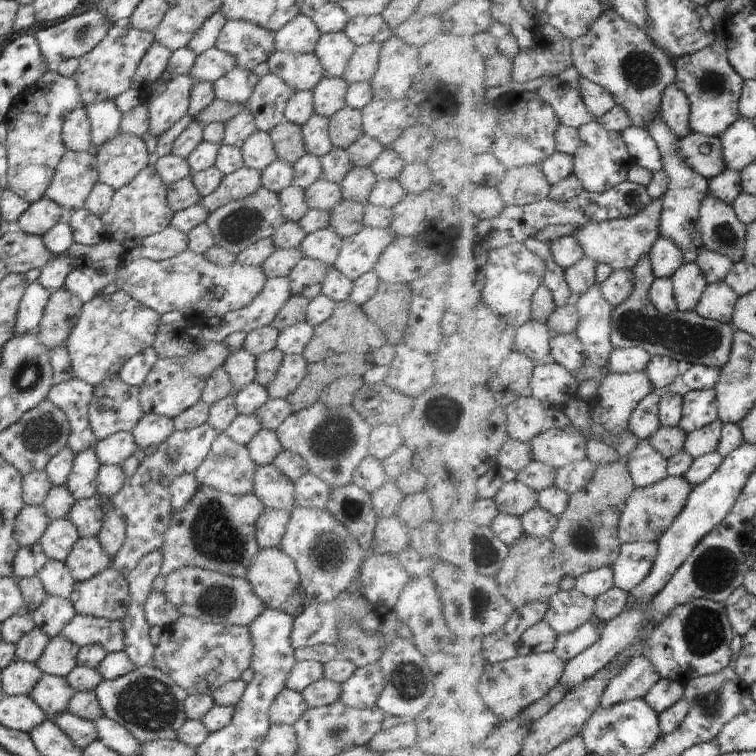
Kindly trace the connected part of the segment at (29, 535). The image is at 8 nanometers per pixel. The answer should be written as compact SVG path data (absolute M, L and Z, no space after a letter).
M24 505L14 520L14 536L19 548L39 542L51 520L42 505Z

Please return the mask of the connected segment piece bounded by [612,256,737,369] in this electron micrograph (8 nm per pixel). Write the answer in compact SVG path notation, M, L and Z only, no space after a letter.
M646 256L633 270L636 273L636 290L626 303L613 311L612 342L617 348L647 348L653 356L671 356L686 360L692 365L724 368L731 362L737 328L714 319L704 318L697 311L664 314L652 302L651 288L657 280L652 257Z

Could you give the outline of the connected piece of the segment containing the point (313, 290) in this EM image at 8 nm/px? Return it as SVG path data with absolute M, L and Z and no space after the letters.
M303 258L287 276L290 292L294 296L312 299L322 292L321 284L331 266Z

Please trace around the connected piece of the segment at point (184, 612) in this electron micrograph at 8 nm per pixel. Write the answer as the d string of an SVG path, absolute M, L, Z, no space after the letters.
M182 567L167 574L164 580L164 598L172 602L182 616L196 618L202 622L248 627L266 607L247 578L208 572L198 567Z

